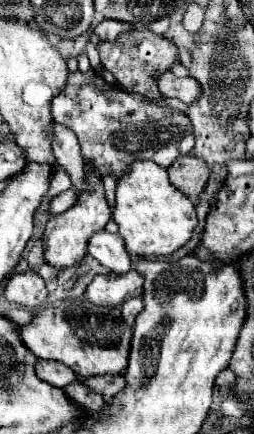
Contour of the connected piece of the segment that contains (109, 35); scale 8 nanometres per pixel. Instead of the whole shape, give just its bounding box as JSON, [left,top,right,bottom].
[93,19,131,41]

